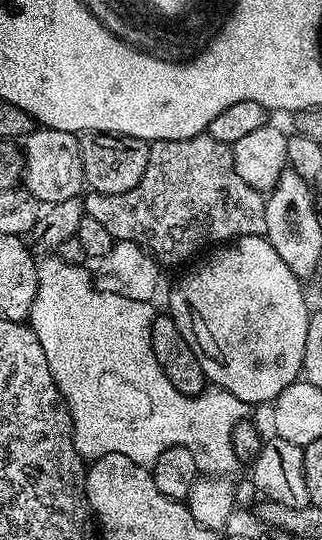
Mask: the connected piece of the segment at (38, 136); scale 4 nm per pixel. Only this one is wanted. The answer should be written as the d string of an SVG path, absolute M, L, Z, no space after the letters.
M43 126L25 136L24 187L42 205L81 196L84 191L84 169L80 161L79 136L72 131Z

